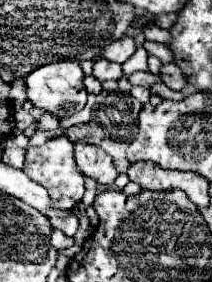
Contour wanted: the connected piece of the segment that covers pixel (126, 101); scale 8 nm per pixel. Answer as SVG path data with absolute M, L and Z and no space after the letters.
M101 89L101 93L95 97L95 105L93 105L93 113L91 113L91 121L85 125L73 125L65 131L65 135L77 143L77 141L85 141L91 145L101 147L103 151L107 151L113 157L113 163L117 167L119 173L127 173L129 169L129 161L125 157L125 149L131 143L131 139L135 139L137 135L137 115L139 115L139 107L141 103L131 97L129 93L123 93L119 89L115 91L105 91Z

